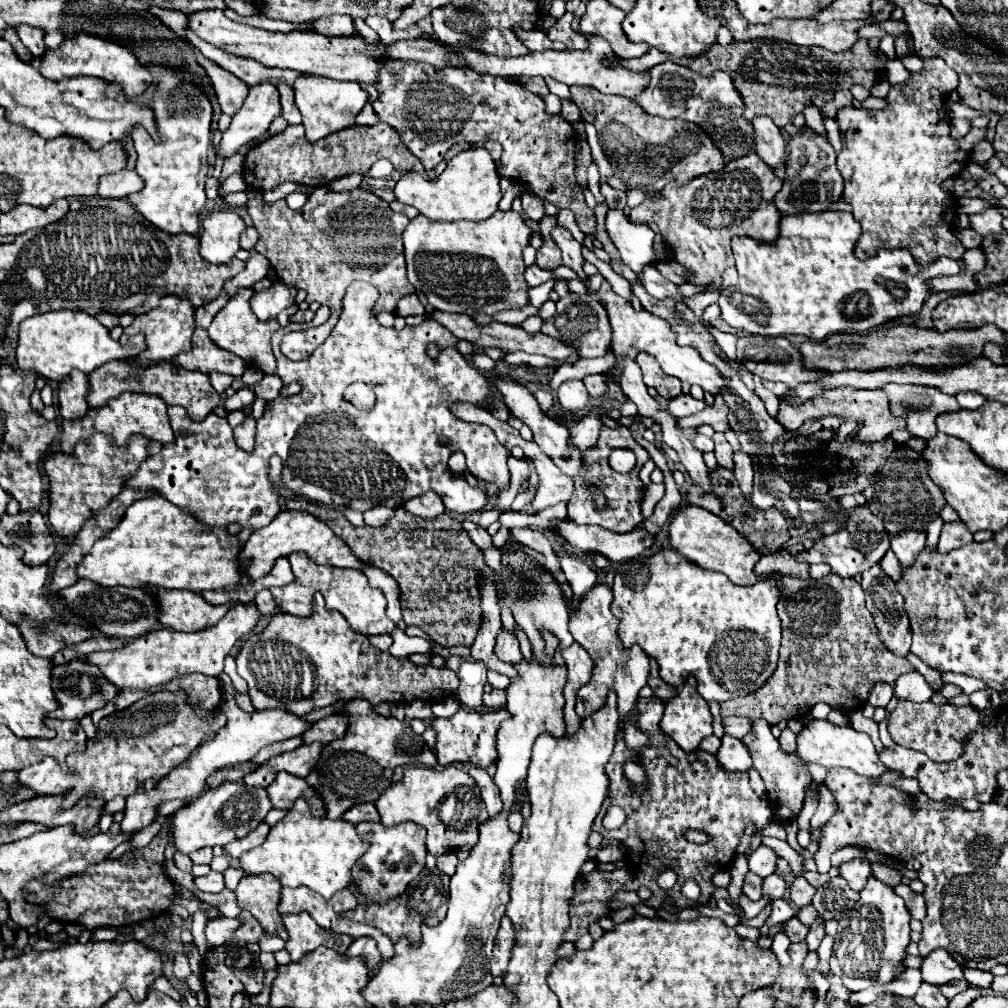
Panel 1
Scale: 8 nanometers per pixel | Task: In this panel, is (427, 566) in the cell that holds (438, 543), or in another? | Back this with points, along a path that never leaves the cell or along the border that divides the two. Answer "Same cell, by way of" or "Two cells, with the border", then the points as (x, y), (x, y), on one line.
Same cell, by way of (441, 552)

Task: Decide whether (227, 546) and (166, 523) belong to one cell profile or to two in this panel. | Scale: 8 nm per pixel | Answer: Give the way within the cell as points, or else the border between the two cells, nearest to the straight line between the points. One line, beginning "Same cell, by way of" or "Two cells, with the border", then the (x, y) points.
Same cell, by way of (221, 552), (216, 547), (203, 540), (175, 534)

